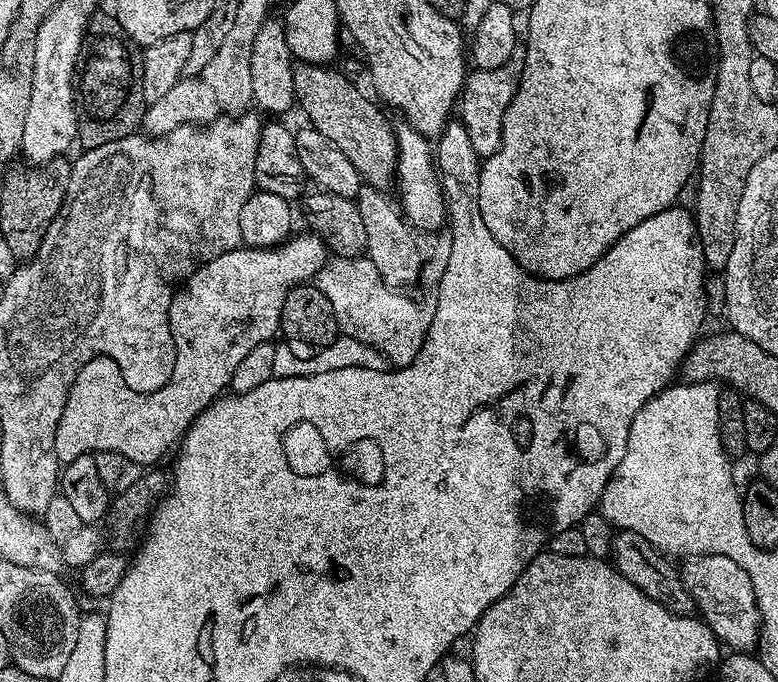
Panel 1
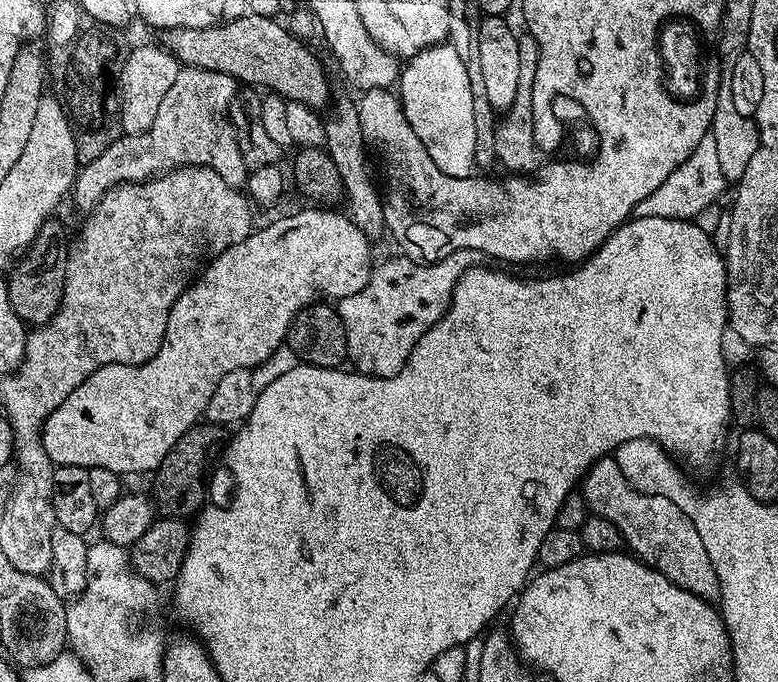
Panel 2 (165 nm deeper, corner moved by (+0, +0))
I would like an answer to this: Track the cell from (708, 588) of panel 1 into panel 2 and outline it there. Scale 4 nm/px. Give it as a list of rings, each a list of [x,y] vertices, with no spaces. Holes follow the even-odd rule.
[[[615,455],[603,456],[590,465],[582,477],[582,495],[589,513],[610,521],[620,531],[627,551],[637,560],[651,564],[670,578],[670,582],[698,598],[712,602],[719,597],[716,571],[702,546],[702,538],[698,538],[698,530],[694,530],[692,519],[667,494],[637,492],[622,474],[622,466],[618,466]]]

